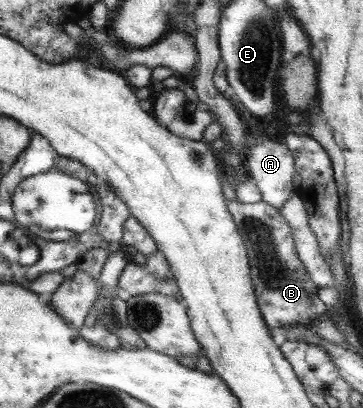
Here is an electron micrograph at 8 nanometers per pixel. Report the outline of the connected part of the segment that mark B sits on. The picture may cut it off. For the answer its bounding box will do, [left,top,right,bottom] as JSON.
[226,200,326,327]

